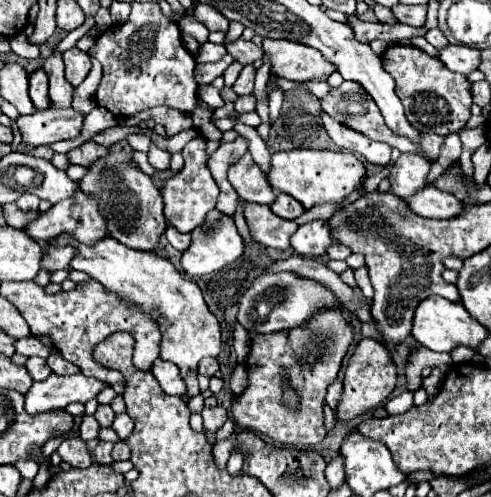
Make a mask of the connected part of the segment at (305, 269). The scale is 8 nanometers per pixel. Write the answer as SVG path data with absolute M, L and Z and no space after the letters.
M292 256L288 260L280 260L276 264L270 266L272 272L276 270L294 270L298 276L304 276L304 278L312 278L316 282L322 282L324 286L328 286L336 296L338 300L342 300L342 304L348 308L348 310L354 310L360 318L360 322L372 322L372 316L370 316L370 308L364 306L364 302L354 302L356 296L352 294L352 288L346 286L336 272L332 272L330 268L326 268L320 260L310 260L310 258L302 258L302 256Z

